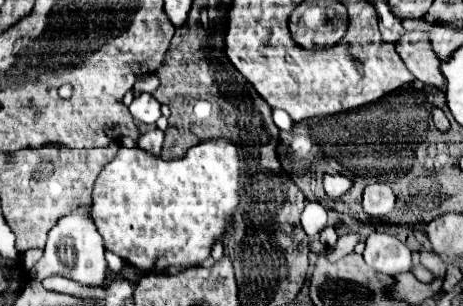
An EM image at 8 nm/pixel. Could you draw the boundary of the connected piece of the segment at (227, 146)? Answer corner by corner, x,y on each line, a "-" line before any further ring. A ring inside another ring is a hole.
209,139
187,151
183,159
163,161
147,151
121,147
115,159
101,171
93,189
93,221
103,235
105,247
119,255
143,275
165,273
169,267
199,267
209,255
217,237
223,237
239,203
239,155
231,141

